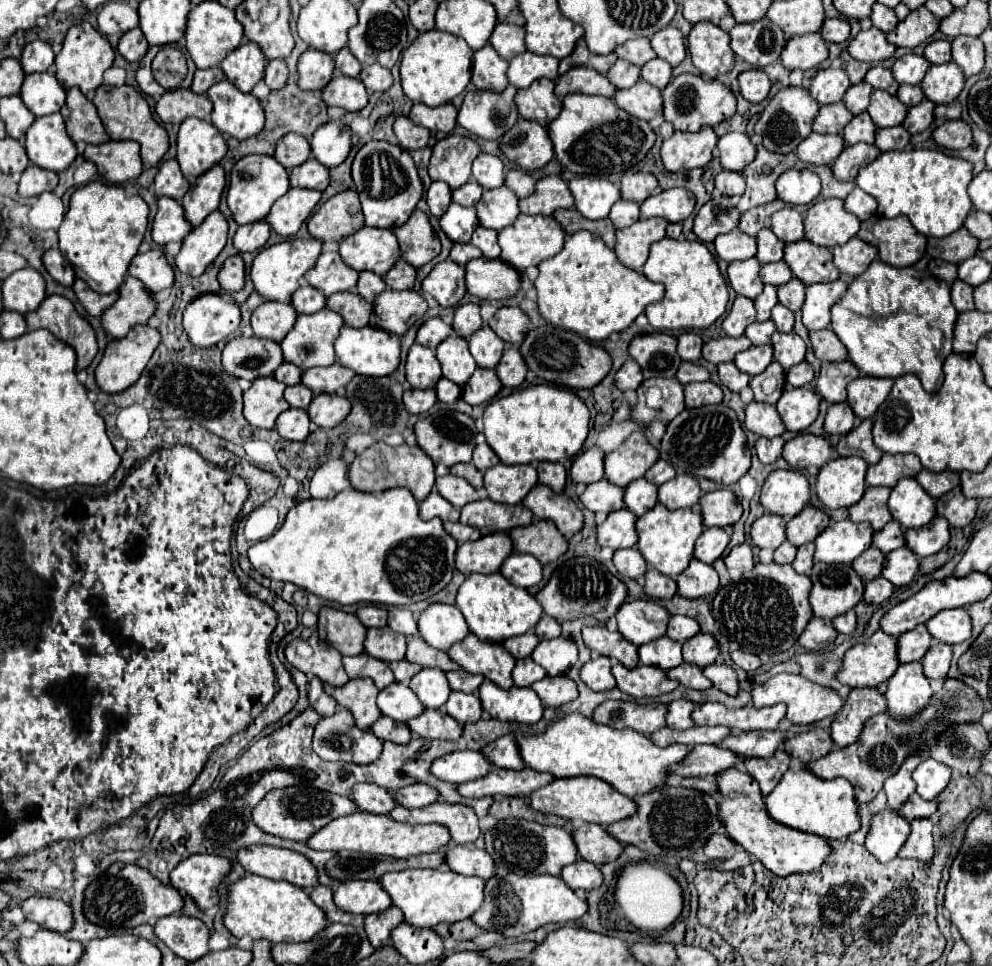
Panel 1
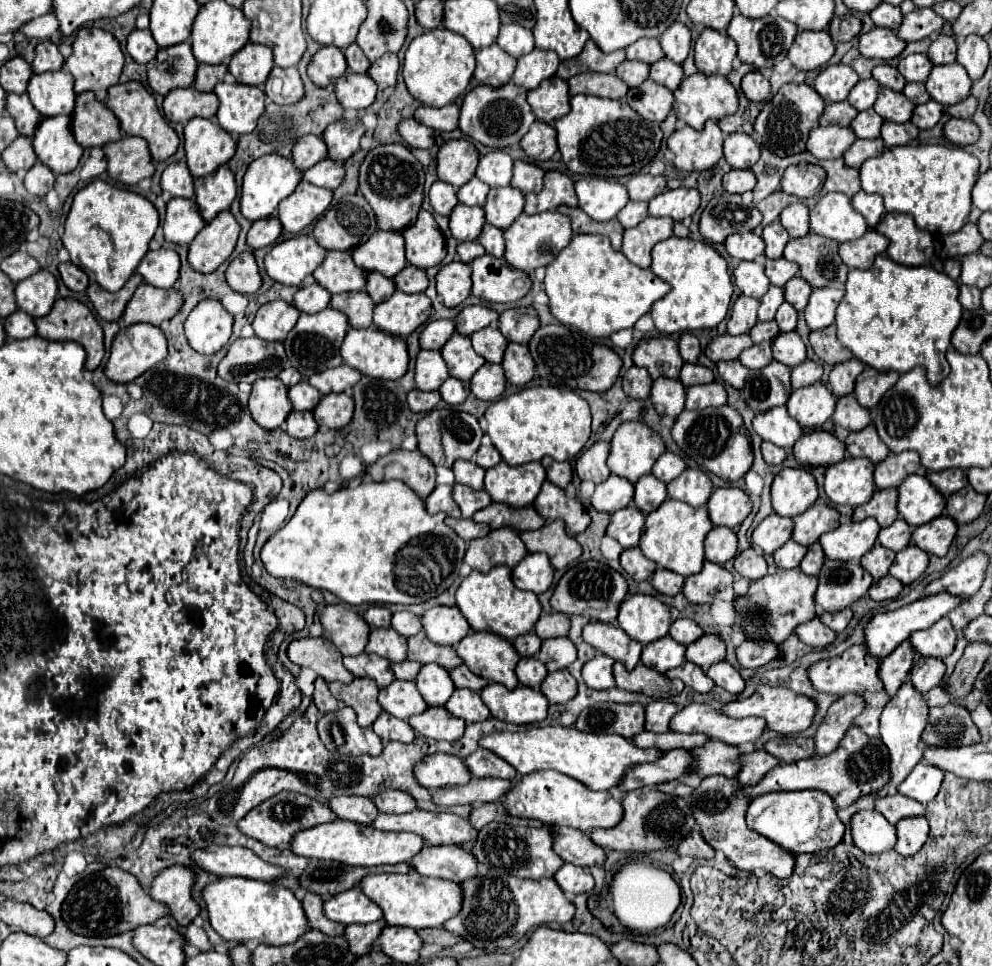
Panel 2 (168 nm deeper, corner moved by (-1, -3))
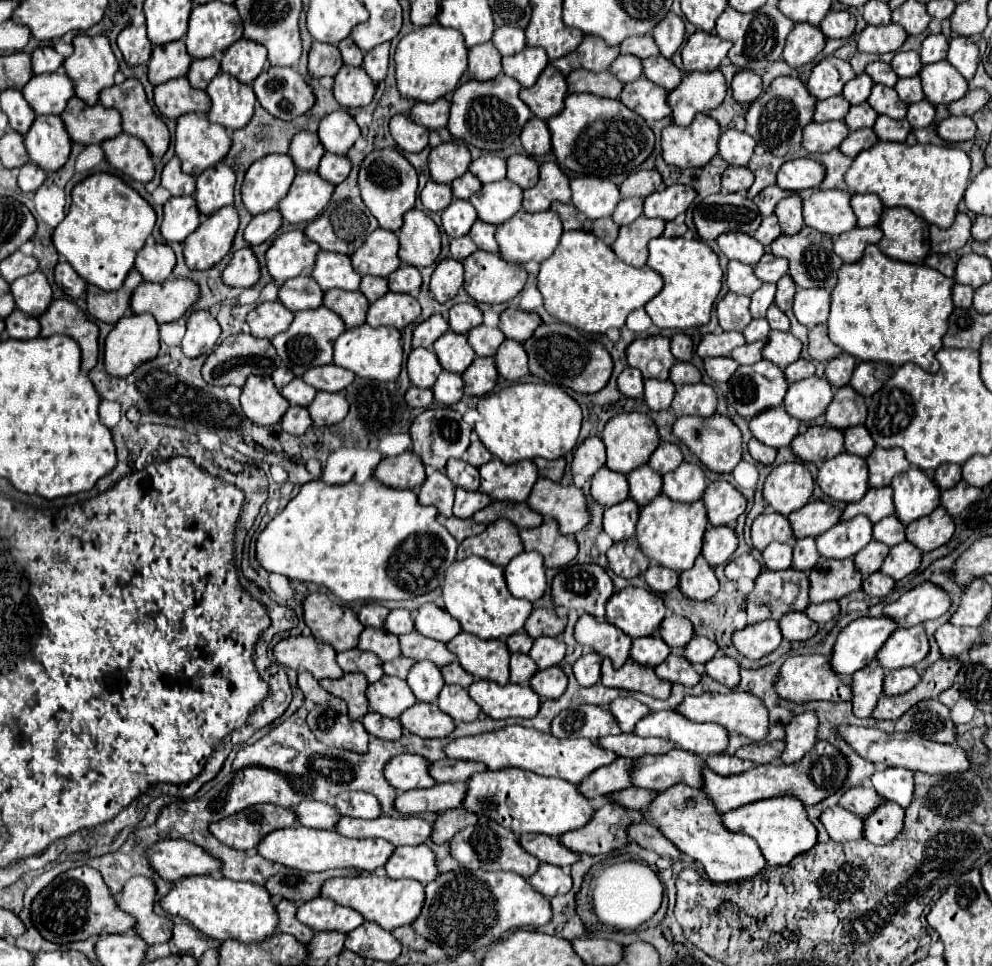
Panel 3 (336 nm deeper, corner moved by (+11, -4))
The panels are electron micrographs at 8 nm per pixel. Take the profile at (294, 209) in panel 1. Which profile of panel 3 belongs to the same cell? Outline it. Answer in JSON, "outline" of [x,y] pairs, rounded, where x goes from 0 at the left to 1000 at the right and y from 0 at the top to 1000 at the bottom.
{"outline":[[[305,177],[297,183],[289,204],[283,206],[281,218],[287,231],[316,229],[334,208],[338,192],[324,185],[320,177]]]}

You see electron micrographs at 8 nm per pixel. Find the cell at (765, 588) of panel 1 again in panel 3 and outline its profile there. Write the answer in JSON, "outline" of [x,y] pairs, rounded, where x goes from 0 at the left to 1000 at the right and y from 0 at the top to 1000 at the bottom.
{"outline":[[[801,589],[769,591],[761,601],[761,610],[755,614],[755,622],[751,628],[753,645],[787,641],[795,633],[811,633],[814,626],[816,626],[816,595],[811,591],[801,591]]]}

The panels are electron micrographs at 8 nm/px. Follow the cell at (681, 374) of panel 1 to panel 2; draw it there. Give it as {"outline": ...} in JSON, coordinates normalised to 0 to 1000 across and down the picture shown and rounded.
{"outline":[[[689,377],[689,383],[686,383],[684,393],[691,402],[695,402],[695,400],[699,400],[699,398],[719,395],[721,389],[715,381],[711,381],[711,379],[707,379],[707,377]]]}

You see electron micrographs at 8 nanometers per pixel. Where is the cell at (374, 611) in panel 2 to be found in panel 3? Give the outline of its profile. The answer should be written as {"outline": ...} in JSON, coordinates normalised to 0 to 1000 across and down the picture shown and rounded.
{"outline":[[[370,624],[364,628],[362,633],[362,643],[368,647],[368,649],[386,649],[386,643],[390,641],[392,637],[392,630],[382,626],[382,624]]]}

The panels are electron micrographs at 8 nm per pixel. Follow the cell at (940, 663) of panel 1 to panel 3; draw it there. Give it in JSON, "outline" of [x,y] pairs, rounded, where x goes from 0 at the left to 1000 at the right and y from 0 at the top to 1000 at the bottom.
{"outline":[[[920,690],[894,695],[892,697],[892,707],[890,707],[890,719],[914,717],[916,713],[920,713],[926,707],[926,703],[928,703],[928,699]]]}

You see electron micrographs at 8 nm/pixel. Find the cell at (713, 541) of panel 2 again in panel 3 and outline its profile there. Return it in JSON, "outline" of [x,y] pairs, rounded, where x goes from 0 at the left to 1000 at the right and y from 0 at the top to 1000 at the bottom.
{"outline":[[[715,543],[713,546],[707,575],[713,579],[713,583],[717,587],[735,583],[741,568],[743,568],[743,554],[737,546],[731,546],[731,543],[727,543],[727,546]]]}

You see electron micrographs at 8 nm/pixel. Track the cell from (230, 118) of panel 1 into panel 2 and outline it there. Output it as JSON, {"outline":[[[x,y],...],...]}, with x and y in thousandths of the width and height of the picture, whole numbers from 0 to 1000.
{"outline":[[[223,85],[215,95],[221,101],[219,124],[227,137],[243,141],[257,135],[267,114],[267,95],[263,91]]]}

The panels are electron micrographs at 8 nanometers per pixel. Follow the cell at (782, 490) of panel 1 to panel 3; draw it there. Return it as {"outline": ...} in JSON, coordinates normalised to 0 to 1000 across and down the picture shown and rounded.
{"outline":[[[787,479],[775,490],[769,512],[783,531],[795,533],[816,521],[820,512],[820,494],[809,479]]]}

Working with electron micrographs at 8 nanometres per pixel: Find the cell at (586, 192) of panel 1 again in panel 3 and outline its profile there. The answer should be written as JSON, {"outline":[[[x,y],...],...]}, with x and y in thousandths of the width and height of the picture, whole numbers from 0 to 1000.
{"outline":[[[602,183],[576,185],[576,210],[594,227],[614,225],[624,210],[624,196],[620,189]]]}

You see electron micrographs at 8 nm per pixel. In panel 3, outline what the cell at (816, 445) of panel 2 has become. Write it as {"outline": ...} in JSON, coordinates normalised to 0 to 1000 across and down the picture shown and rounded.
{"outline":[[[836,440],[816,442],[811,448],[799,454],[797,465],[803,473],[816,479],[838,475],[840,471],[850,467],[850,446]]]}

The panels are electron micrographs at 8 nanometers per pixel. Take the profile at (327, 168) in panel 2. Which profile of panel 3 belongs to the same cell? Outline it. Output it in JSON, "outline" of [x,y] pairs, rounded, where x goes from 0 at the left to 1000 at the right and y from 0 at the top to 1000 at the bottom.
{"outline":[[[328,158],[324,169],[322,169],[322,175],[320,179],[324,183],[328,183],[328,187],[336,189],[336,192],[342,192],[350,185],[350,181],[354,179],[354,167],[350,160],[336,160],[336,158]]]}

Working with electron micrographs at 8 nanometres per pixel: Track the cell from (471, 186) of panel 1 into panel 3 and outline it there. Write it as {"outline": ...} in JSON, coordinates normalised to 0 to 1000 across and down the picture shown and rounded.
{"outline":[[[471,177],[465,183],[461,183],[455,189],[455,194],[457,194],[457,202],[461,206],[473,206],[477,200],[481,200],[485,196],[485,187],[475,177]]]}

